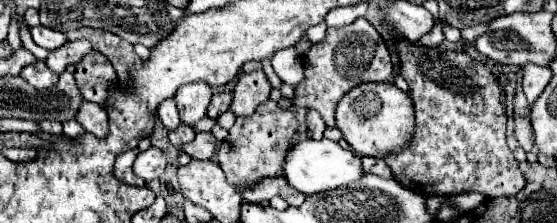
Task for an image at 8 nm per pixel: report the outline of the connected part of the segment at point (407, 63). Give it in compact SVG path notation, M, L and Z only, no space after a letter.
M382 20L382 24L392 34L392 38L400 42L400 70L410 86L408 94L414 100L416 110L416 132L410 146L404 152L386 158L394 178L412 192L426 196L456 196L460 192L480 192L486 198L516 196L524 188L526 180L506 144L504 90L498 78L488 66L464 52L434 52L416 44L408 44L396 30L392 30L392 26L386 24L386 20Z

